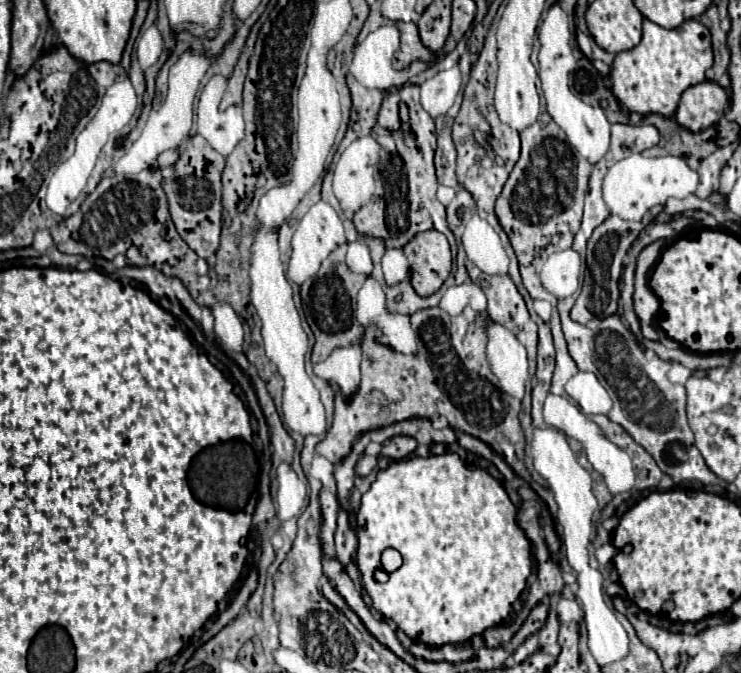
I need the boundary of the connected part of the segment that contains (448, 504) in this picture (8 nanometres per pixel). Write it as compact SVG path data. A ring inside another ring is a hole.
M445 453L445 455L439 455L439 457L431 455L427 459L411 457L409 461L397 461L397 463L389 465L387 469L379 471L377 479L371 483L371 489L361 499L361 509L357 511L357 539L359 539L357 565L359 565L359 571L361 571L363 587L365 587L367 595L371 597L373 607L377 611L381 611L385 619L393 621L407 637L411 637L417 643L425 643L429 647L461 645L461 643L467 643L471 637L481 635L485 629L501 625L509 617L509 613L513 611L513 603L519 599L519 595L525 589L527 579L531 575L531 545L529 545L529 539L525 537L523 529L517 525L515 517L517 517L517 509L511 503L505 489L487 471L483 471L479 467L467 467L459 459L459 455L455 455L455 453L453 455ZM389 547L393 547L401 553L403 565L395 573L391 573L391 579L387 583L379 583L379 581L373 579L373 573L377 569L381 569L381 553Z

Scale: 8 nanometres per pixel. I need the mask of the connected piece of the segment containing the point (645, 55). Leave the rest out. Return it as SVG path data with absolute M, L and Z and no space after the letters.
M691 19L677 29L663 29L651 21L643 21L643 39L631 49L615 55L611 65L611 83L613 95L629 111L639 115L659 113L671 117L679 105L679 99L685 89L705 81L707 69L713 65L711 33L697 19Z

